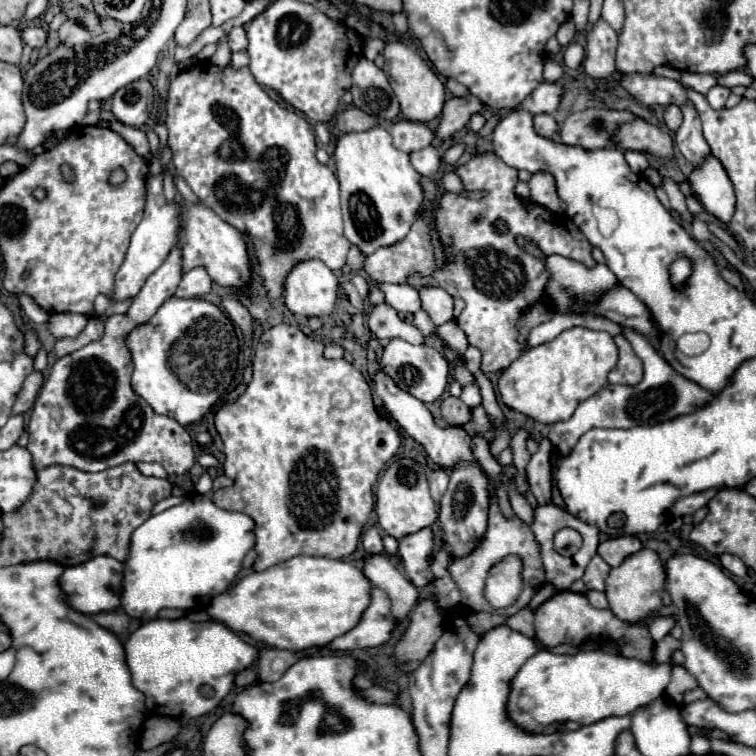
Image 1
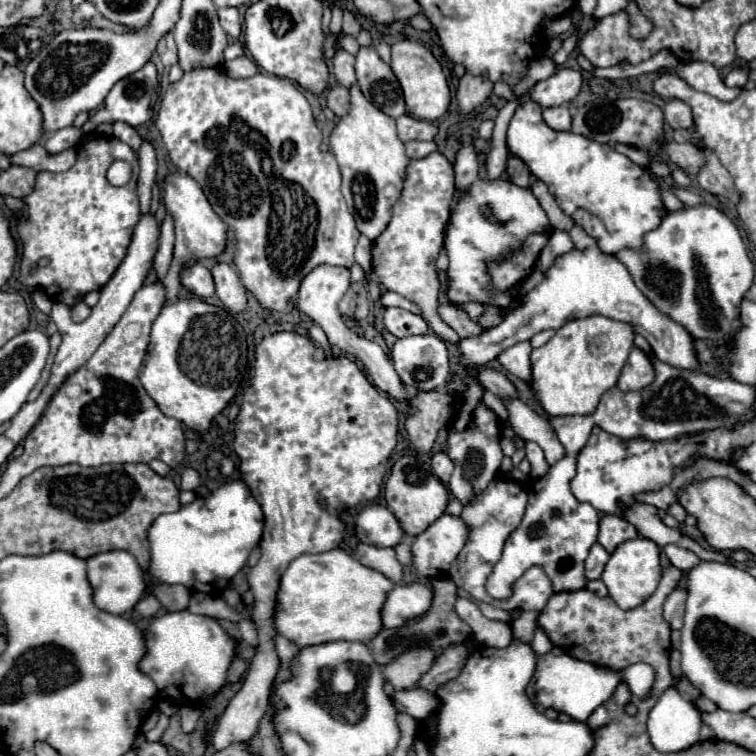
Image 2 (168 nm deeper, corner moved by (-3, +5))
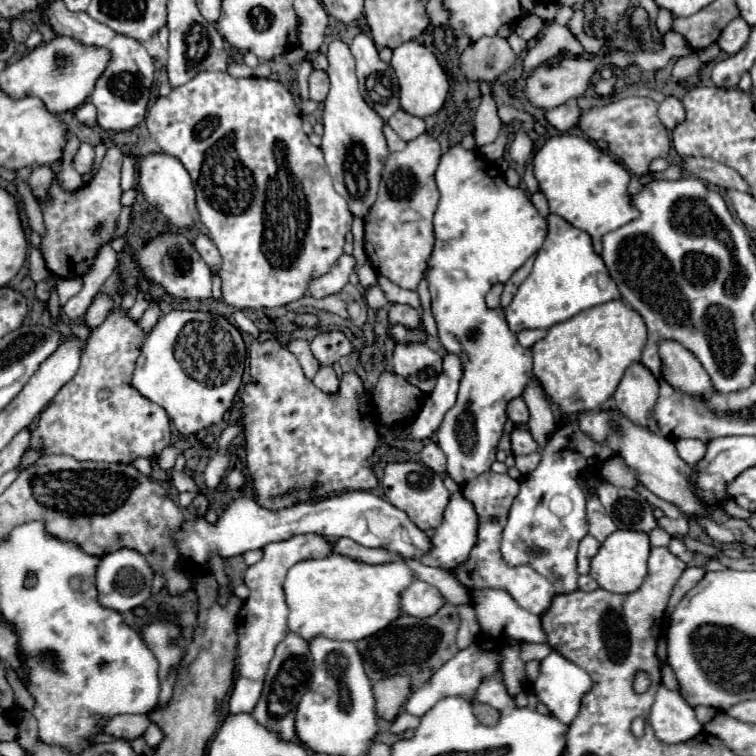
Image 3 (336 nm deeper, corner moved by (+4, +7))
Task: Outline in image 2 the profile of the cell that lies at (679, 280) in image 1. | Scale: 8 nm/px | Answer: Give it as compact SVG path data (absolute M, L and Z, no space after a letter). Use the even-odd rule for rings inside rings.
M713 205L667 211L661 225L643 237L643 249L621 249L615 257L627 267L639 291L671 321L685 327L693 339L707 339L713 347L727 347L743 327L741 301L755 281L755 267L737 225Z

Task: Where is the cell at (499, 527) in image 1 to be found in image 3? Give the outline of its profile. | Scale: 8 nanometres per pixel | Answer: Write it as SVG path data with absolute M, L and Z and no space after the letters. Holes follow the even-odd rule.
M486 471L482 475L478 475L476 479L468 481L464 485L462 493L468 501L472 501L472 505L480 517L480 529L478 529L478 541L472 547L468 561L464 561L460 567L456 567L458 581L466 589L504 589L514 597L514 601L522 609L526 609L534 615L542 615L546 611L546 607L550 605L550 599L556 595L552 583L546 577L542 577L540 573L536 573L530 565L520 565L520 567L506 565L500 555L500 537L502 537L502 529L508 519L510 505L518 493L518 481L512 479L510 475L498 475L494 471Z

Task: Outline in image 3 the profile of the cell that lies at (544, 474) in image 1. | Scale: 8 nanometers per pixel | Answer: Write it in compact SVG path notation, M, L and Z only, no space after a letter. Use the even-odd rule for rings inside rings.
M514 429L512 431L512 449L514 449L514 455L530 455L530 453L538 451L538 445L528 431Z

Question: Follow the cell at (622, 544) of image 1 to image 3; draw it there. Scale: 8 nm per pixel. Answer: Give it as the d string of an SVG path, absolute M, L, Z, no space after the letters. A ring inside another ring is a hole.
M592 495L588 499L588 505L586 505L586 513L588 513L588 525L590 525L590 535L596 537L600 543L612 535L618 527L614 525L614 521L606 515L604 507L600 505L600 499L596 495Z

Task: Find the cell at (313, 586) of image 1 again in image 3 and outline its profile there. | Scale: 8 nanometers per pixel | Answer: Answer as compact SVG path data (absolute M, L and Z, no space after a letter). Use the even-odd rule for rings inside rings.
M332 553L324 559L304 559L290 567L286 581L284 581L284 593L286 603L290 607L288 617L288 629L306 641L312 637L328 637L328 639L340 639L340 641L360 641L364 637L374 635L376 631L384 629L388 623L392 623L400 615L400 593L414 581L414 573L408 569L408 565L400 559L386 563L386 565L368 565L354 561L350 557Z

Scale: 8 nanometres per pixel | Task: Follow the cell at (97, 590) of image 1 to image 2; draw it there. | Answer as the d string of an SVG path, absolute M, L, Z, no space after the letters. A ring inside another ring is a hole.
M107 551L87 559L87 577L91 587L95 589L95 605L113 615L133 611L133 607L141 601L141 597L147 591L143 571L129 551Z

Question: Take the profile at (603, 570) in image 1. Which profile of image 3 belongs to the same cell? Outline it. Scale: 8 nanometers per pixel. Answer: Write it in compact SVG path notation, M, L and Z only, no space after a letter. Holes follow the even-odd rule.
M586 535L580 541L580 549L578 549L578 573L580 575L586 575L590 571L590 561L598 553L598 549L600 549L600 543L592 535Z

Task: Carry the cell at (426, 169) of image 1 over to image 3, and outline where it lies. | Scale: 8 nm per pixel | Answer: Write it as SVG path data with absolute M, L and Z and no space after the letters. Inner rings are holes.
M388 125L384 127L384 135L386 135L386 141L388 141L388 149L390 149L390 151L400 151L400 149L404 149L406 143L404 143Z

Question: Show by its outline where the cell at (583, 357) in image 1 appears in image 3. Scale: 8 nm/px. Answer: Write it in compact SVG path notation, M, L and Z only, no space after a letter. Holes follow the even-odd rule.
M608 301L604 305L586 309L576 317L558 323L548 329L548 335L532 347L534 357L534 377L544 387L544 393L550 403L560 407L560 413L566 417L570 413L596 411L606 401L612 399L626 367L634 361L640 361L640 351L646 343L646 325L644 319L630 309L624 301Z

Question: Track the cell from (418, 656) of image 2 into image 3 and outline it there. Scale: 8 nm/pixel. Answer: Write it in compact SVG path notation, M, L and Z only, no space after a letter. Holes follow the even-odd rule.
M396 673L392 677L384 677L384 681L374 683L374 697L376 697L376 711L380 717L392 721L404 701L412 691L412 681L408 681L408 673Z

